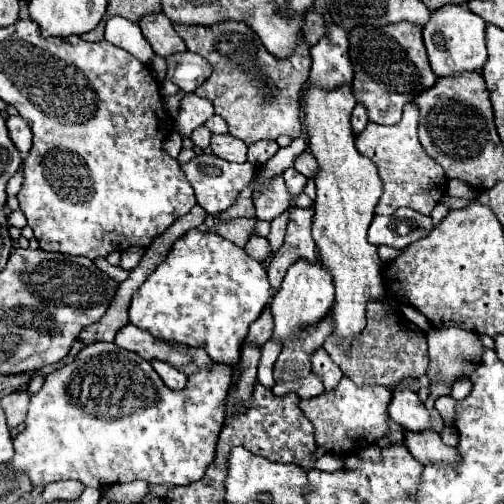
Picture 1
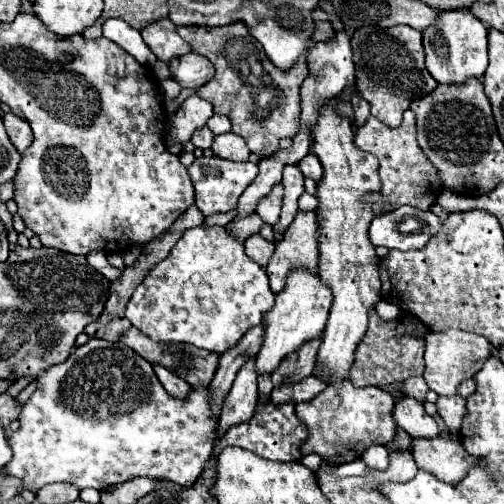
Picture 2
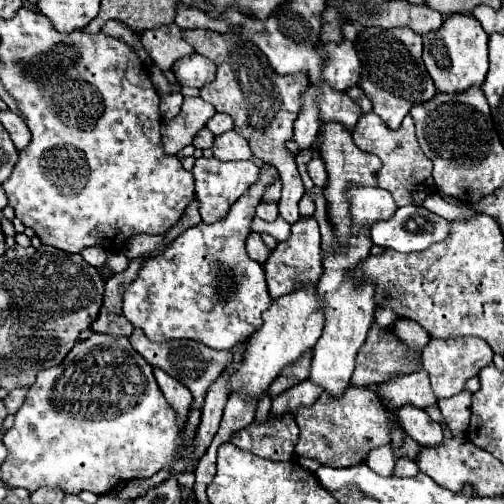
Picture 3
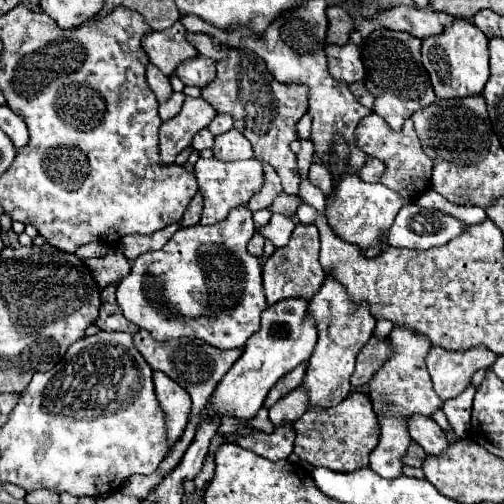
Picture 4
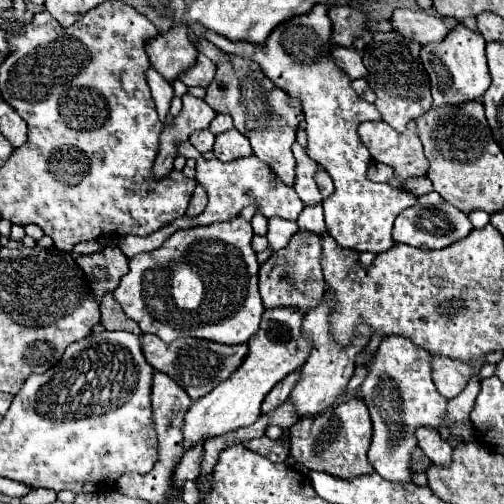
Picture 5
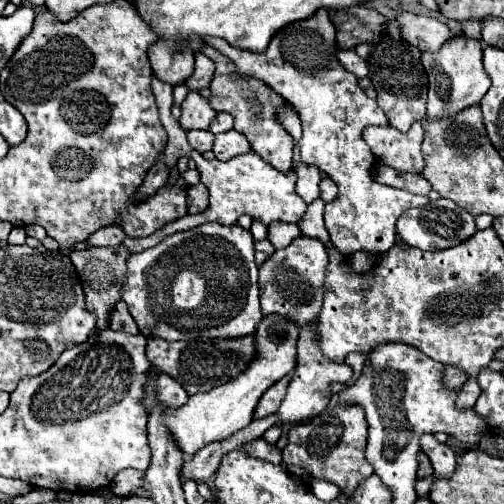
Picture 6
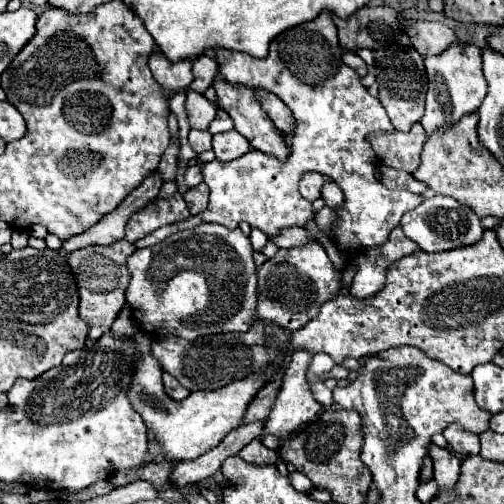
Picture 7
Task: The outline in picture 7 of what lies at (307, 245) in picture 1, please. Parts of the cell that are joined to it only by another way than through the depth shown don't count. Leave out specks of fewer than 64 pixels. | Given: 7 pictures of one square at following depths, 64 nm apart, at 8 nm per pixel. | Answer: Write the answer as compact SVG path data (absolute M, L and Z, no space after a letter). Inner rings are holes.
M308 244L308 248L296 248L296 250L278 250L278 254L270 260L266 260L258 268L258 306L256 306L256 318L274 322L290 332L300 330L304 324L308 324L322 308L324 302L332 300L340 290L340 278L336 274L334 264L330 262L326 250L322 244Z

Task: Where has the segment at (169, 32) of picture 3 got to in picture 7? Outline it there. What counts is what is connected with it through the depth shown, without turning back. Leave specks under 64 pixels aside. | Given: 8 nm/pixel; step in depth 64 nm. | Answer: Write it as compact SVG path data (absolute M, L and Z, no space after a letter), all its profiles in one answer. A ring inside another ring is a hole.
M152 52L150 62L148 62L154 80L170 90L172 94L188 90L194 76L192 76L192 62L184 60L184 64L168 64L168 60L164 60L164 56L160 56L160 52Z

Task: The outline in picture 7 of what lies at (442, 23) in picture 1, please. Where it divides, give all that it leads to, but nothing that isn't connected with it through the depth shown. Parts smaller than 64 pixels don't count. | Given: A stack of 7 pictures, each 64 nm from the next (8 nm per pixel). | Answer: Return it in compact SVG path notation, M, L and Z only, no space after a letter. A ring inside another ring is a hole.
M454 44L448 52L440 56L424 58L426 76L428 76L428 94L426 94L426 112L420 120L426 134L432 136L440 128L454 126L460 118L476 112L486 98L486 80L482 76L482 52L470 44Z

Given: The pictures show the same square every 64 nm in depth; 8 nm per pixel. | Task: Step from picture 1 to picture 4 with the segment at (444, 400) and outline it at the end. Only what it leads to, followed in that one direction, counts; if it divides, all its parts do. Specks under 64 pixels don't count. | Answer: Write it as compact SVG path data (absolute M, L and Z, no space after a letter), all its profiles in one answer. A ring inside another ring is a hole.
M469 385L456 400L448 400L444 402L444 414L452 426L452 430L456 432L458 438L468 436L468 426L470 426L470 410L472 410L472 400L476 394L477 388Z

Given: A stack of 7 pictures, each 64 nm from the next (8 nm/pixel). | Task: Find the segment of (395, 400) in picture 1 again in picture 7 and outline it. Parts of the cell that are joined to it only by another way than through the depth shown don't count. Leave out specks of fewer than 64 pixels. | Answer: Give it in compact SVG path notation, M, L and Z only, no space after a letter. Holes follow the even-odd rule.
M432 444L430 458L434 460L434 480L440 490L454 490L460 476L460 460L446 448Z

